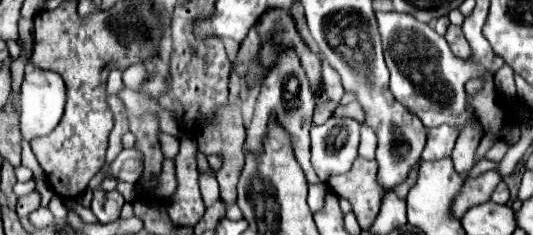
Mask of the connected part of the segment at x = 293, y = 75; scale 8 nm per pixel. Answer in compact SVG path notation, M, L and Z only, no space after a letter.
M284 51L280 53L280 65L268 73L268 77L262 81L262 91L256 101L256 111L246 127L246 143L242 147L244 153L262 153L264 151L264 137L268 135L268 123L274 119L282 129L286 129L292 137L292 149L294 157L300 163L308 183L316 183L318 177L310 161L310 125L312 125L312 111L314 111L314 95L310 91L308 79L304 77L304 71L300 69L300 61L292 57L292 53Z

